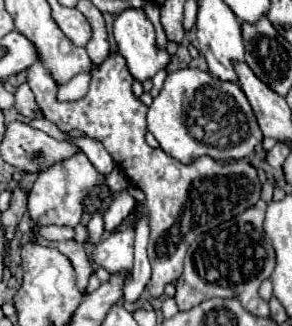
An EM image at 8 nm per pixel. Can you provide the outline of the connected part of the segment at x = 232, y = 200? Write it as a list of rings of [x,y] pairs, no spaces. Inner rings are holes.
[[[121,55],[107,57],[107,61],[91,73],[87,95],[71,103],[61,103],[55,99],[57,83],[49,79],[49,71],[45,71],[45,67],[41,67],[39,61],[33,63],[33,67],[29,67],[27,77],[29,87],[35,93],[35,99],[49,121],[53,121],[63,133],[77,129],[85,137],[103,143],[103,147],[113,157],[115,165],[119,165],[125,171],[129,183],[133,183],[137,189],[145,193],[145,201],[135,203],[133,219],[121,221],[121,225],[115,231],[135,227],[141,215],[149,219],[151,233],[147,255],[153,273],[147,287],[151,297],[161,297],[165,285],[181,277],[187,247],[195,241],[195,237],[203,231],[217,227],[223,221],[233,219],[235,215],[257,203],[261,197],[261,185],[253,165],[243,161],[217,163],[215,159],[197,159],[197,163],[181,165],[175,159],[169,159],[169,155],[165,155],[159,147],[151,149],[145,141],[147,107],[133,95],[133,81],[135,79],[131,77],[127,63]]]

